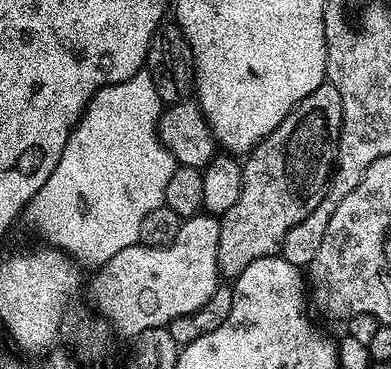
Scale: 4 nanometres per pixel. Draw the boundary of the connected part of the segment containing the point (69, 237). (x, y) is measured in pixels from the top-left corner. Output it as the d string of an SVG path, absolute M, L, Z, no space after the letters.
M144 70L137 72L130 80L100 88L98 93L86 103L82 117L78 119L78 125L70 132L68 142L64 146L64 154L60 154L60 162L56 162L56 170L52 170L52 174L48 174L48 182L44 182L44 186L40 186L38 193L26 205L25 219L30 219L31 226L46 239L43 241L49 247L56 248L59 252L71 256L71 258L78 261L79 265L94 264L93 266L101 266L108 262L108 258L112 258L112 254L120 254L120 250L128 250L128 246L138 243L140 221L151 210L156 210L165 205L164 190L167 188L169 180L172 179L176 167L173 154L163 146L162 140L158 137L158 119L162 117L163 107L161 98L156 94L156 86L152 82L152 78Z

